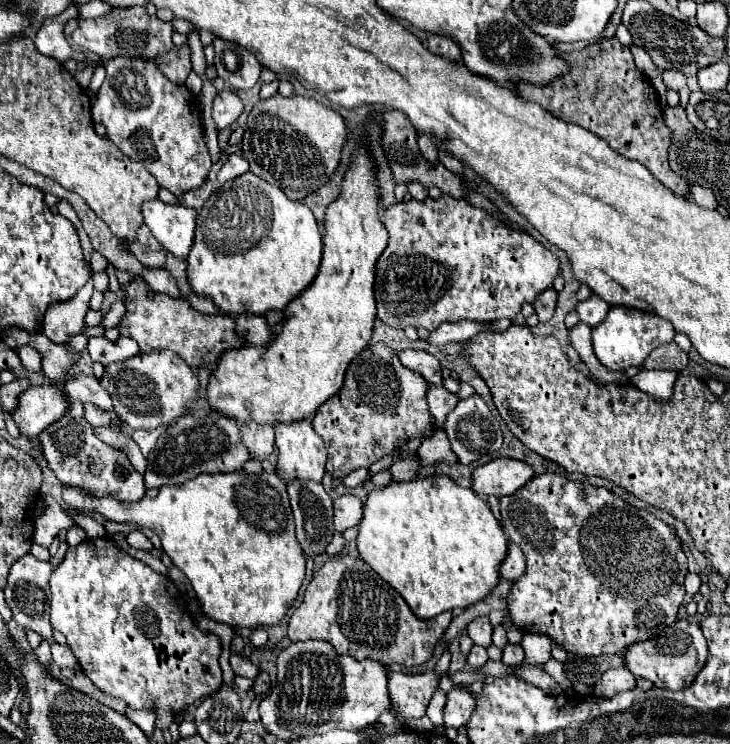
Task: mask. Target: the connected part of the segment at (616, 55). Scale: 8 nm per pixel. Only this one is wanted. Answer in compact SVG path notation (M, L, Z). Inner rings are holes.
M612 37L600 39L582 51L560 53L560 57L570 65L564 77L556 77L552 85L514 85L516 93L526 101L542 105L554 117L574 121L596 133L618 155L640 161L672 193L686 197L690 191L688 179L676 175L668 165L672 131L664 125L658 93L652 81L636 67L630 49Z

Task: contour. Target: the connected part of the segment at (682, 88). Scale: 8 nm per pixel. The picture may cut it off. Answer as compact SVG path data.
M666 69L662 73L662 79L664 79L666 87L674 89L680 95L680 105L686 107L688 105L688 95L690 95L690 89L686 85L686 77L680 71L676 71L676 69Z

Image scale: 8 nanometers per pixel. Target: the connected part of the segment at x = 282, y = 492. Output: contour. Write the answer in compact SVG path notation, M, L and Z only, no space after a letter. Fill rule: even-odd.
M276 469L262 471L258 475L244 471L202 473L182 485L162 487L154 499L140 499L132 505L120 503L120 499L94 497L92 493L72 485L62 485L62 499L66 505L82 513L100 513L102 517L120 523L136 521L158 533L164 553L168 553L172 563L190 579L192 589L202 603L204 615L230 627L254 629L278 625L294 605L306 577L304 549L300 549L300 543L296 541L290 499Z

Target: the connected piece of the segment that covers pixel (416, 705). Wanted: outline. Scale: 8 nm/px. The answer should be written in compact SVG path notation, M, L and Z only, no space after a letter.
M388 671L388 693L392 701L392 711L404 721L422 717L434 689L438 687L438 681L440 679L432 671L424 671L420 675Z

